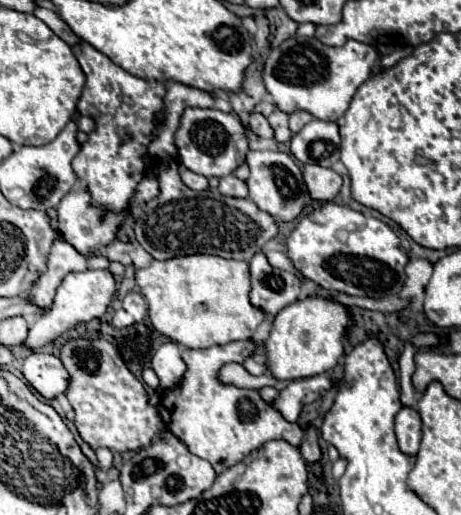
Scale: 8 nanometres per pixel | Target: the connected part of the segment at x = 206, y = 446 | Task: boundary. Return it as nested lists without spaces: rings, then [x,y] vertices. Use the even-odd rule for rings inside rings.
[[[252,340],[228,342],[224,346],[212,346],[206,350],[186,348],[182,352],[182,360],[186,362],[182,380],[178,386],[162,390],[160,394],[158,412],[166,428],[180,438],[192,454],[208,460],[218,474],[244,460],[244,456],[268,440],[286,440],[294,446],[300,446],[302,442],[302,428],[298,424],[286,422],[272,404],[262,400],[260,390],[242,390],[238,386],[224,384],[218,376],[224,364],[242,364],[254,354],[256,348],[258,344]]]

